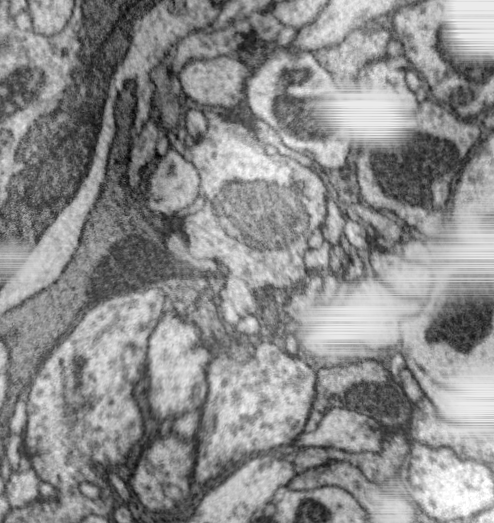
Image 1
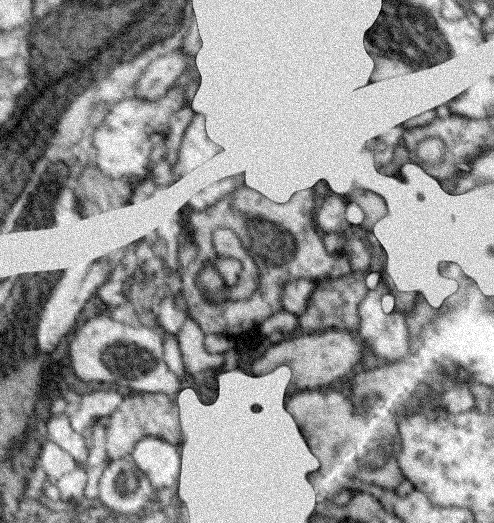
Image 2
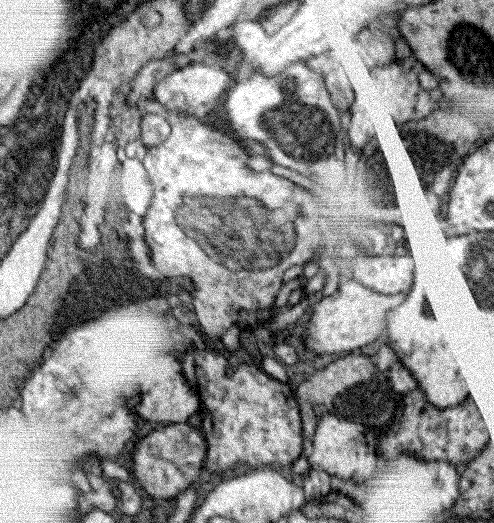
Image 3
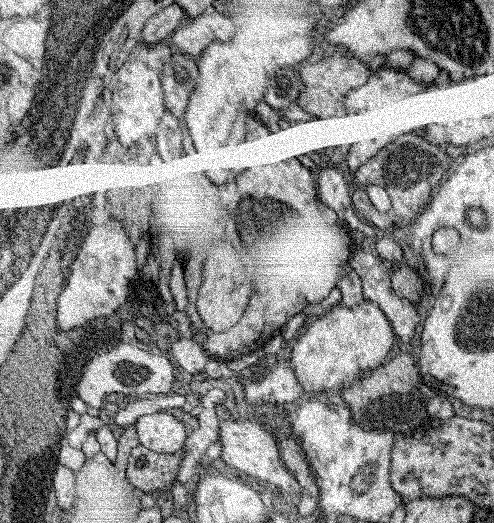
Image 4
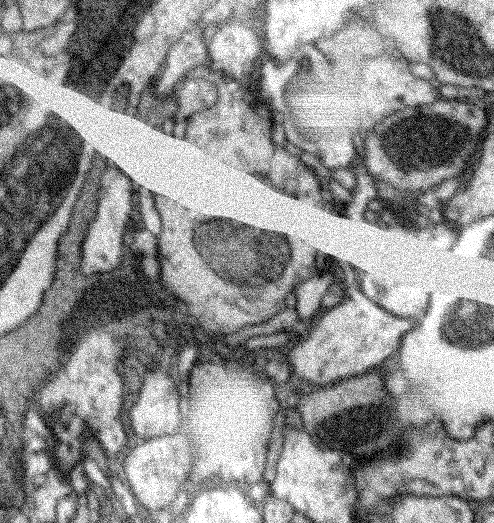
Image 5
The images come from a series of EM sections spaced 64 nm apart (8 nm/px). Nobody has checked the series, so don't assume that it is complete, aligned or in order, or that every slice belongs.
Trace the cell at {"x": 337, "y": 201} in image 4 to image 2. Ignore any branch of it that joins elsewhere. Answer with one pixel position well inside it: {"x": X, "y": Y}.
{"x": 335, "y": 216}

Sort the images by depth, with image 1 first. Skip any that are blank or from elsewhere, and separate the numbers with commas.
1, 3, 5, 4, 2

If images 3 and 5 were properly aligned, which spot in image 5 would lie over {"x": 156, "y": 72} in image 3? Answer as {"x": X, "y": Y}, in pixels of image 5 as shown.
{"x": 199, "y": 34}

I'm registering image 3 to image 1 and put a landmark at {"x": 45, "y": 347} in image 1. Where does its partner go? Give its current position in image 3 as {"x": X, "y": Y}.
{"x": 25, "y": 363}

